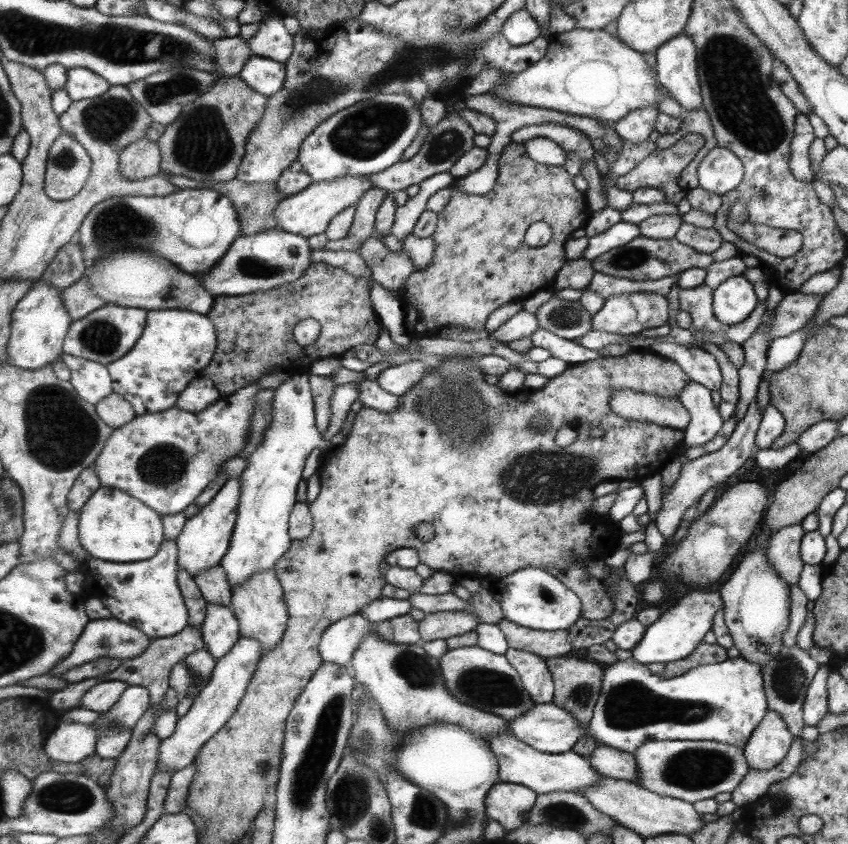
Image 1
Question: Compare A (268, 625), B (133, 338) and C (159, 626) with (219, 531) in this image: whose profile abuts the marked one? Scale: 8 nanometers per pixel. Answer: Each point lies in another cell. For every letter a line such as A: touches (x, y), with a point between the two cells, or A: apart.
A: apart
B: apart
C: touches (178, 554)

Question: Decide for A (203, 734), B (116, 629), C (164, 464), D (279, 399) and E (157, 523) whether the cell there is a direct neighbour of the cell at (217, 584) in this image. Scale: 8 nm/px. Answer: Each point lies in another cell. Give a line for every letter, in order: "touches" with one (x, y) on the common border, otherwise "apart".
A: apart
B: apart
C: apart
D: touches (224, 575)
E: apart

